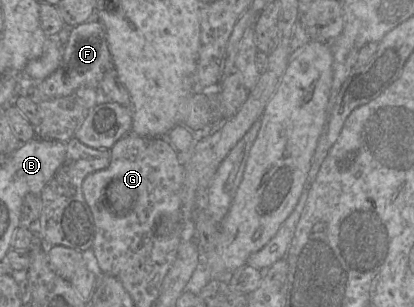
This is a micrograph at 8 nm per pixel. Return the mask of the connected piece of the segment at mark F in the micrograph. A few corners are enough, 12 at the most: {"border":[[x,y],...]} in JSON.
{"border":[[99,20],[71,28],[59,67],[20,79],[35,101],[98,87],[113,67]]}

